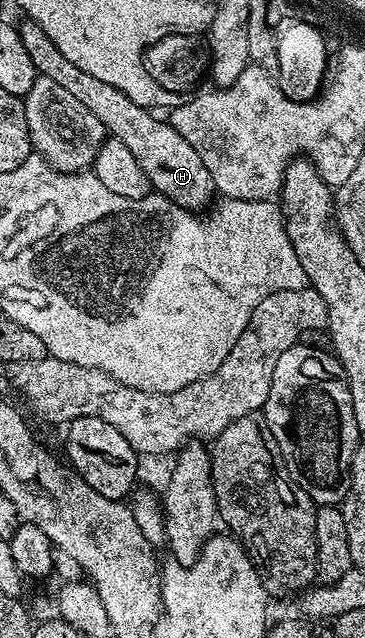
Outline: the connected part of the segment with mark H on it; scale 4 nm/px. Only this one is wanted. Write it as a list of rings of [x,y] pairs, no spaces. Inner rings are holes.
[[[29,20],[23,23],[18,26],[20,40],[24,40],[28,56],[32,56],[35,71],[48,76],[48,80],[60,84],[60,88],[65,88],[75,100],[80,100],[80,104],[84,104],[84,108],[88,108],[88,112],[92,112],[92,116],[96,116],[96,120],[104,124],[107,135],[120,140],[120,144],[124,144],[124,148],[132,152],[136,164],[140,164],[144,176],[148,176],[151,187],[157,193],[180,204],[180,208],[195,212],[202,212],[202,209],[205,211],[215,201],[212,172],[208,172],[208,167],[204,160],[200,160],[196,148],[192,148],[192,144],[188,144],[188,140],[184,140],[184,136],[180,136],[180,132],[176,132],[165,117],[157,118],[154,115],[157,113],[128,100],[128,96],[124,96],[120,88],[112,88],[112,84],[104,84],[104,80],[96,80],[96,76],[80,72],[80,68],[70,63],[61,54],[60,48],[56,48],[56,44],[52,44],[52,40],[44,36],[36,23]]]

